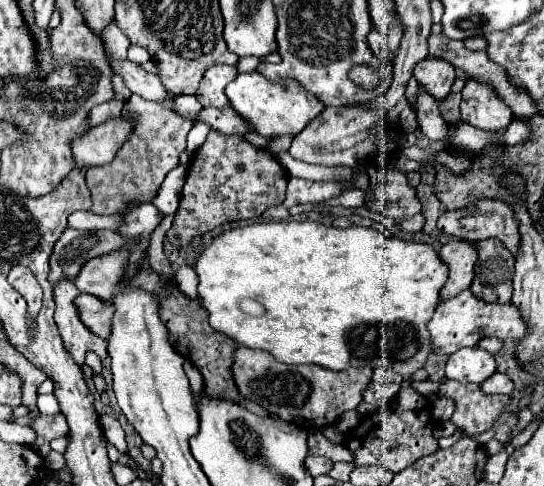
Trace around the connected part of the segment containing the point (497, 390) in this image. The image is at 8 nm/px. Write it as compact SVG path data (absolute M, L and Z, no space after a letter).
M495 373L481 385L481 389L487 395L509 395L513 391L513 381L503 373Z

